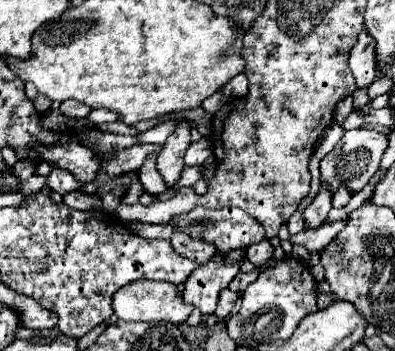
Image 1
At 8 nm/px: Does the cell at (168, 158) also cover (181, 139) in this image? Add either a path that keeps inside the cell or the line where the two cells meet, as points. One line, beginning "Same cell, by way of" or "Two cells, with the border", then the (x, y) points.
Same cell, by way of (170, 147)

